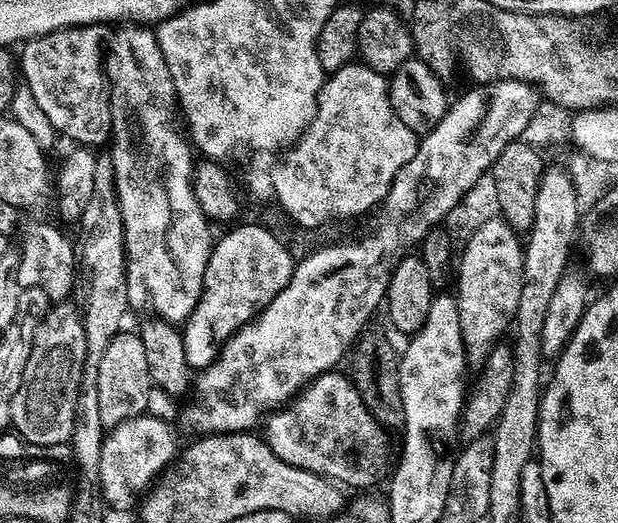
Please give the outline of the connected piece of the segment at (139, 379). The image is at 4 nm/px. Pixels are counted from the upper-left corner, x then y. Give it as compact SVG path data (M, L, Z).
M124 329L113 336L98 364L97 387L99 416L105 429L117 427L122 421L143 415L149 410L148 390L153 390L154 384L146 365L146 349L139 334L132 332L131 335L128 329Z

